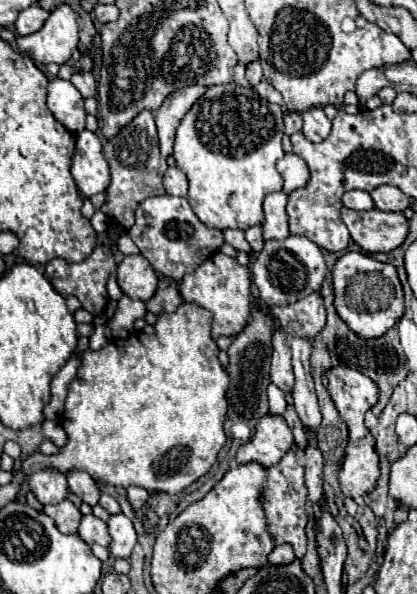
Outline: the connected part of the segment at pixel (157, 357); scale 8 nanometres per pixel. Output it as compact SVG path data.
M183 303L175 313L165 313L161 311L157 315L157 323L155 323L155 331L153 335L133 335L129 339L121 339L117 343L107 343L103 349L99 351L83 351L79 355L81 365L77 369L77 377L69 383L69 393L65 399L65 411L63 411L63 419L61 425L69 437L67 445L63 447L63 451L59 451L59 455L51 457L51 465L61 471L67 473L69 469L85 469L91 477L95 479L103 479L115 487L145 487L147 491L165 491L165 493L181 493L185 487L189 487L193 481L197 481L199 477L203 477L209 467L215 463L217 453L221 451L221 447L225 445L225 415L227 415L227 387L229 387L229 375L225 373L225 369L221 367L217 355L219 355L219 347L215 343L215 339L211 337L211 321L213 315L207 309L201 309L195 303Z

